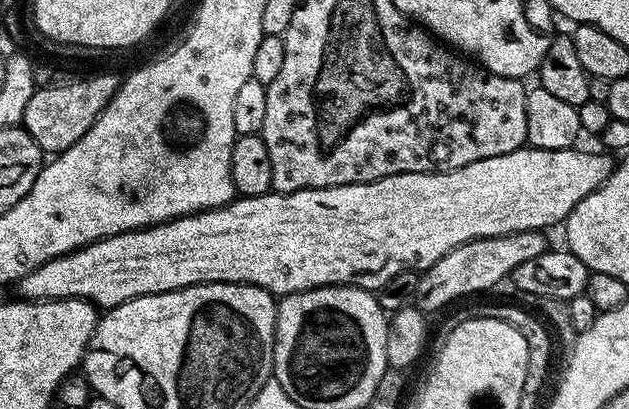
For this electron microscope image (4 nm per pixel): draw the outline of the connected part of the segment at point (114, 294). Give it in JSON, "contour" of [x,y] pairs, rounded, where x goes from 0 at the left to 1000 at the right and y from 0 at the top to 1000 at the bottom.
{"contour":[[[833,359],[816,369],[809,379],[790,379],[789,384],[779,384],[777,389],[765,389],[758,399],[746,399],[739,408],[731,413],[717,413],[711,423],[633,423],[631,428],[618,428],[617,433],[607,433],[598,443],[569,443],[566,452],[531,452],[521,462],[480,462],[471,472],[440,472],[429,469],[421,477],[409,477],[407,482],[380,482],[378,487],[367,494],[366,501],[355,501],[348,511],[328,511],[324,521],[307,521],[300,531],[281,531],[275,540],[264,540],[259,550],[238,550],[234,560],[213,560],[203,570],[194,570],[192,575],[180,575],[173,584],[161,584],[154,594],[146,599],[137,599],[134,609],[121,609],[116,619],[105,619],[102,628],[92,628],[83,638],[75,638],[65,653],[59,653],[59,663],[46,663],[46,672],[40,672],[40,682],[33,682],[27,692],[27,709],[30,707],[29,724],[32,729],[46,736],[95,736],[105,726],[126,726],[130,736],[141,736],[153,751],[162,751],[165,758],[178,756],[181,746],[191,746],[199,741],[205,731],[213,726],[223,726],[224,721],[237,721],[238,716],[267,716],[277,707],[293,707],[302,697],[320,697],[332,687],[364,687],[369,697],[405,697],[410,707],[421,707],[432,721],[455,721],[459,716],[477,716],[486,707],[510,707],[514,702],[523,702],[525,697],[560,697],[569,707],[588,707],[591,711],[603,711],[607,697],[615,697],[622,685],[626,682],[633,667],[641,667],[645,658],[666,658],[665,663],[677,663],[682,653],[688,653],[688,643],[695,643],[695,633],[701,633],[707,623],[714,623],[714,614],[720,614],[727,604],[733,604],[739,594],[747,589],[757,589],[758,584],[777,584],[779,579],[795,579],[797,575],[816,575],[817,570],[827,570],[828,565],[870,565],[874,550],[900,543],[901,528],[911,516],[911,506],[917,506],[917,496],[924,496],[924,487],[930,487],[930,477],[936,477],[943,467],[949,467],[955,455],[968,438],[975,411],[975,394],[970,394],[967,377],[959,369],[952,374],[932,374],[930,367],[921,364],[922,359],[909,359],[906,364],[893,364],[892,369],[866,369],[865,364],[846,364],[843,359]]]}

